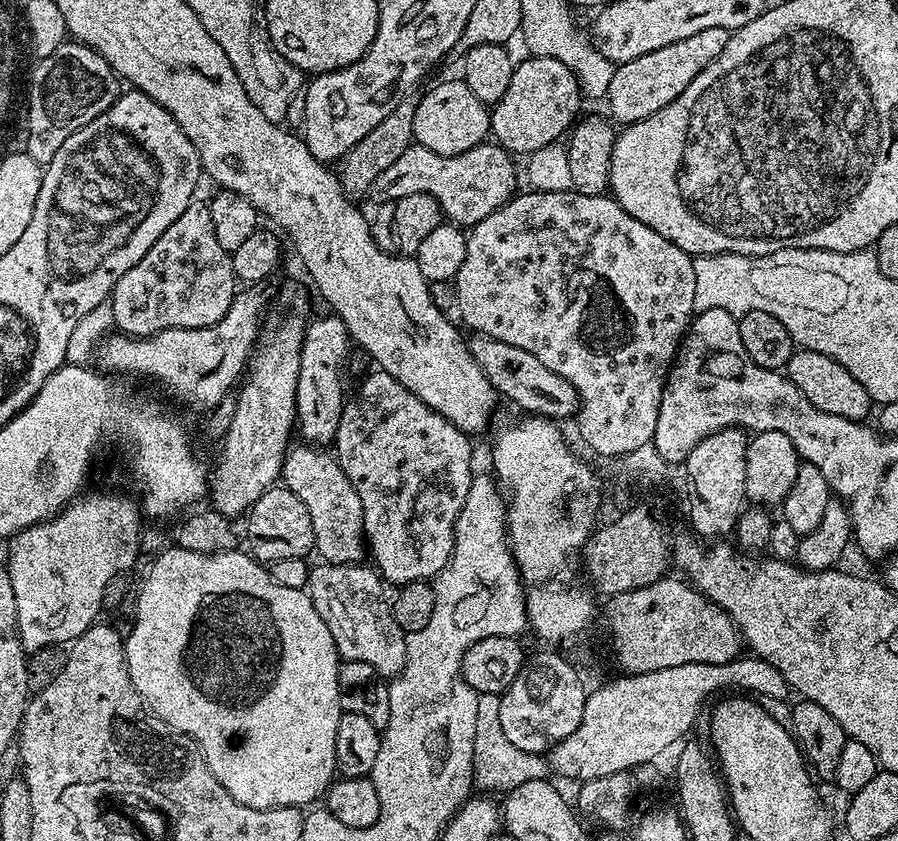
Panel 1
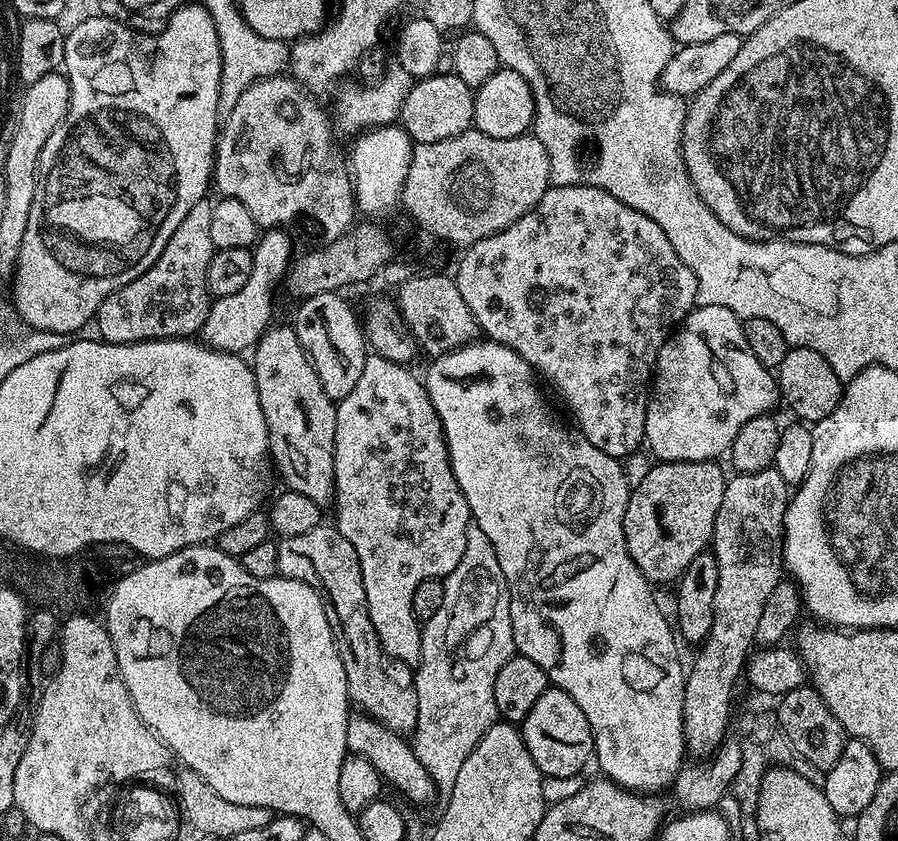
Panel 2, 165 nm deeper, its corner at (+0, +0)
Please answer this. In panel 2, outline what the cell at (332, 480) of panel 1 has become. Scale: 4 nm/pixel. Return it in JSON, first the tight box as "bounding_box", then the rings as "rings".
{"bounding_box":[252,323,336,506],"rings":[[[277,323],[265,330],[254,346],[256,360],[252,373],[258,386],[258,402],[262,402],[262,414],[268,427],[268,454],[275,471],[284,479],[283,487],[290,492],[306,494],[310,502],[321,506],[333,503],[334,486],[334,430],[336,429],[336,404],[323,392],[315,366],[304,351],[292,326]]]}

